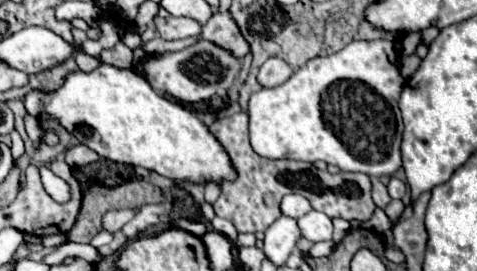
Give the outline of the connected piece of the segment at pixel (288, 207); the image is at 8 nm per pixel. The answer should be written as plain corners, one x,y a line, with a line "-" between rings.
291,193
291,195
285,195
285,197
281,199
281,215
285,215
285,217
299,219
299,217
303,217
307,211
311,211
311,205
309,205
309,201
307,201
305,197
301,197
301,195

